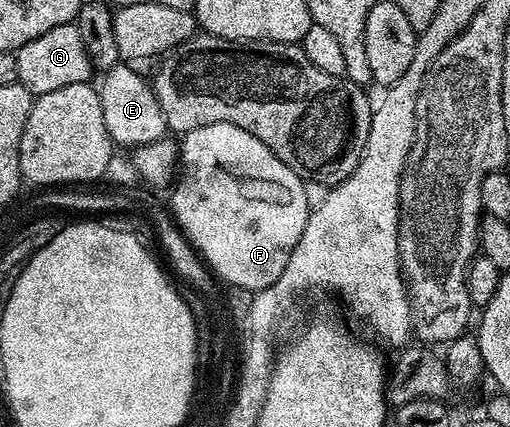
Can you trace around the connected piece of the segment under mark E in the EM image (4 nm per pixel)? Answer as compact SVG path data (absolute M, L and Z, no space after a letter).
M118 63L111 70L104 72L100 78L103 121L114 144L121 146L122 143L123 146L129 147L128 149L136 149L156 139L166 138L167 128L163 111L148 78L134 73L123 63Z

